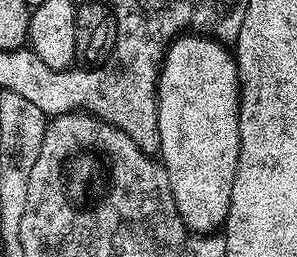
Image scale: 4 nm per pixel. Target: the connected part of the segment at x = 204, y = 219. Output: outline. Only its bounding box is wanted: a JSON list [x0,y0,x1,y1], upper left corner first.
[156,33,240,233]

